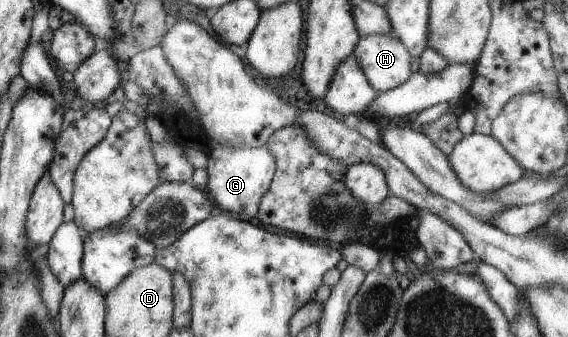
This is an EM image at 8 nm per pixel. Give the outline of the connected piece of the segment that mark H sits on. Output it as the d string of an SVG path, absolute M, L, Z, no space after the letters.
M376 33L361 36L353 55L370 86L379 92L401 85L412 74L411 54L396 36Z

